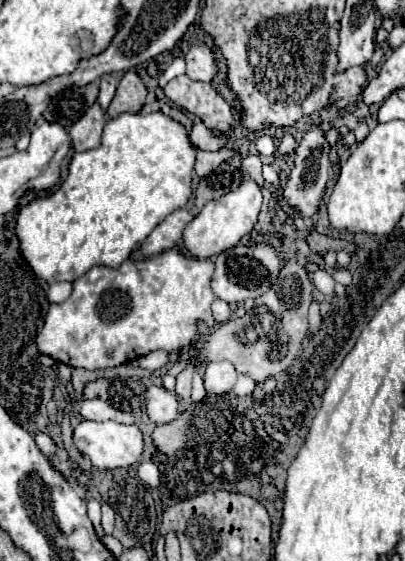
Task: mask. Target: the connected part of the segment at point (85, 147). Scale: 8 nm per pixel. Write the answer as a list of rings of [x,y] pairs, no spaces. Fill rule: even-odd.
[[[95,103],[91,109],[87,109],[87,113],[71,127],[73,149],[77,153],[81,153],[81,151],[89,151],[93,147],[99,147],[105,121],[107,119],[105,119],[105,113],[99,107],[99,103]]]

